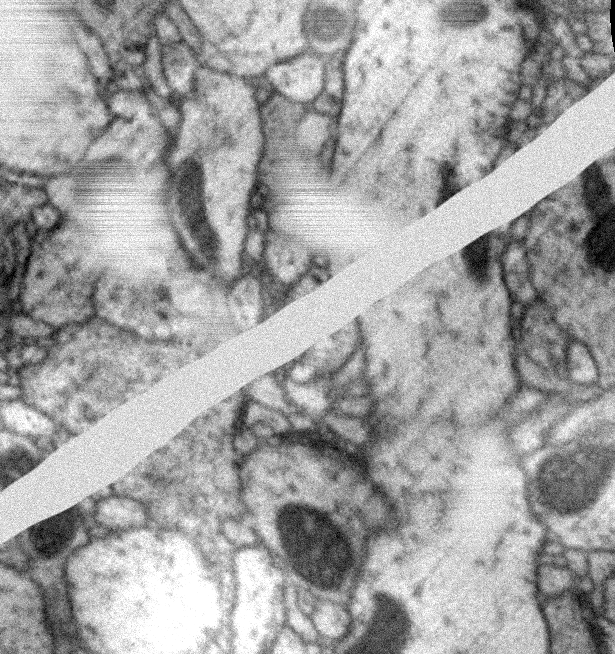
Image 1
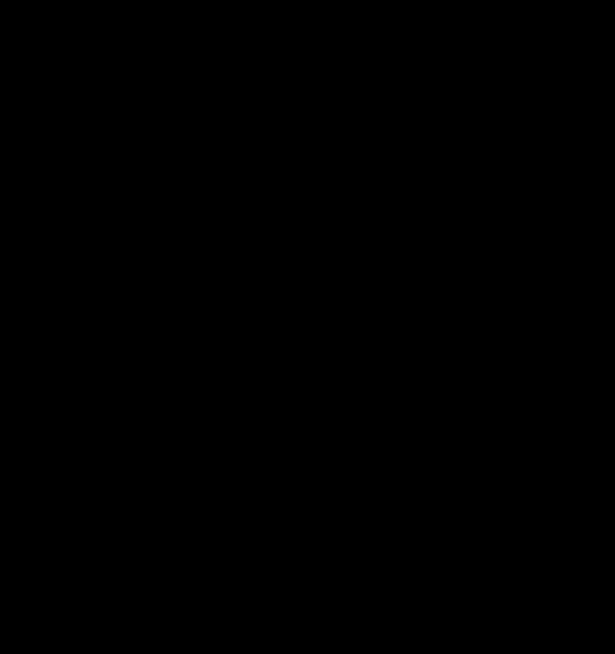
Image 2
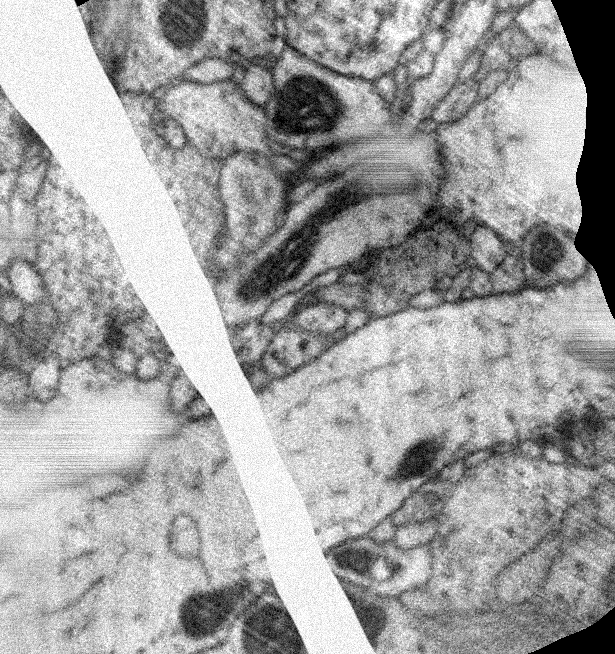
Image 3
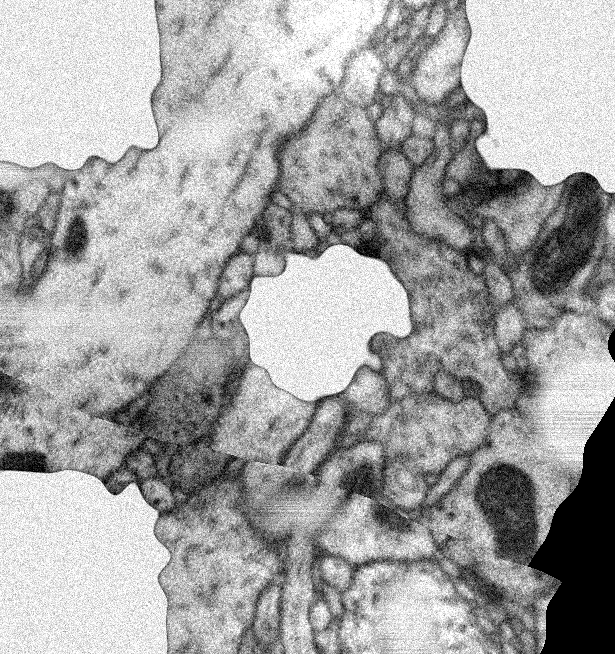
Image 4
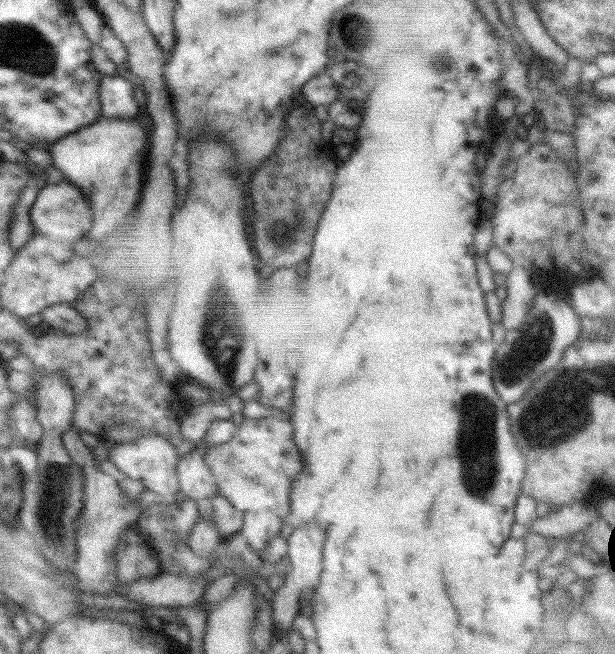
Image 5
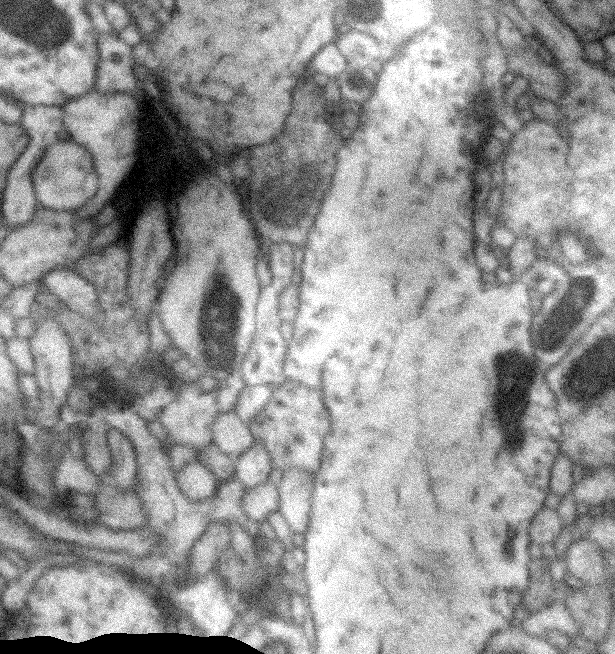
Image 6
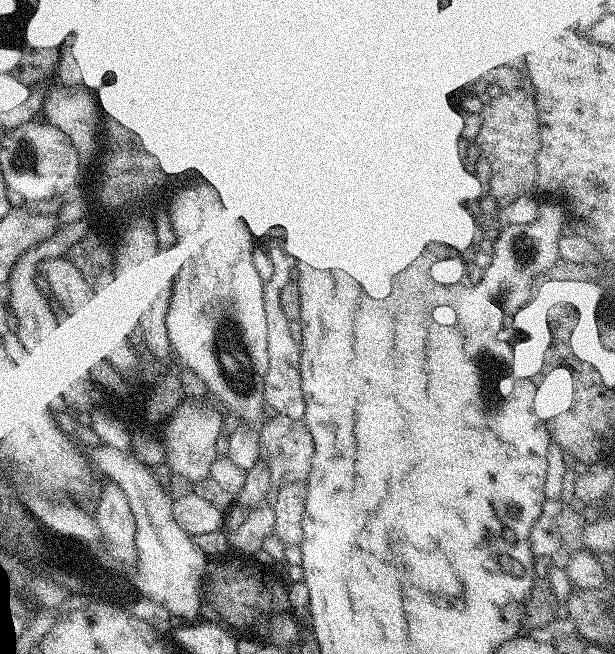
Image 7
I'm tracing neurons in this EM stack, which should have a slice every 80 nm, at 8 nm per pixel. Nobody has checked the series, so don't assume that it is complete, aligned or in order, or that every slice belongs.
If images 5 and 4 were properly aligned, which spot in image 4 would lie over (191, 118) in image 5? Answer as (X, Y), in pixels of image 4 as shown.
(281, 525)

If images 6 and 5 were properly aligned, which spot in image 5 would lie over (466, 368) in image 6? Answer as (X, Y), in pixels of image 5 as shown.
(429, 402)

